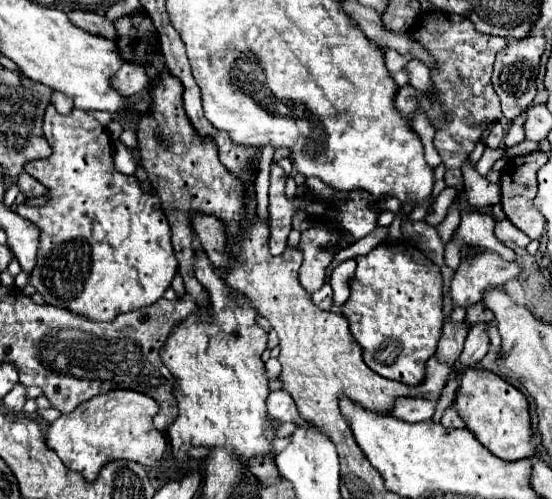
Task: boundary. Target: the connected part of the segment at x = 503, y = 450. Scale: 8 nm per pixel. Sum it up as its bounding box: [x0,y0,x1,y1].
[453,369,535,461]

